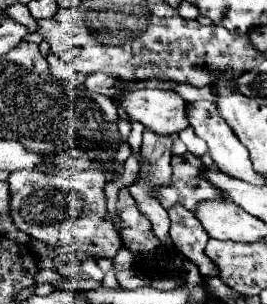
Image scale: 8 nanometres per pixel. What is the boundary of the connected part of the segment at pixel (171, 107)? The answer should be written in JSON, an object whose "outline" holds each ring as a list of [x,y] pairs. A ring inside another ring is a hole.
{"outline":[[[142,89],[126,93],[120,99],[128,117],[152,129],[158,135],[172,135],[186,129],[188,117],[186,109],[190,101],[182,99],[174,91],[162,89]]]}

